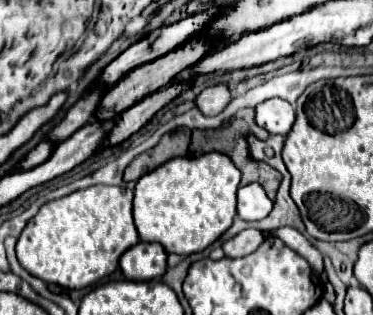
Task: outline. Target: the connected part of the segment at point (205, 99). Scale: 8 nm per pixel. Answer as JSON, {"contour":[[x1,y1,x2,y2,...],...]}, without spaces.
{"contour":[[213,85,213,87,207,87,203,89,197,99,195,99,195,105,197,109,203,113,203,115,217,115,221,113,231,101,231,91,227,85]]}

